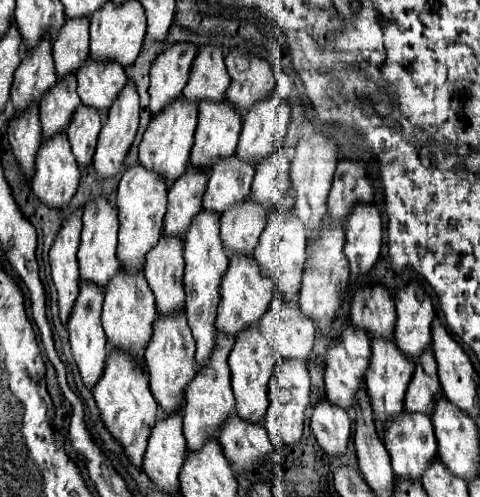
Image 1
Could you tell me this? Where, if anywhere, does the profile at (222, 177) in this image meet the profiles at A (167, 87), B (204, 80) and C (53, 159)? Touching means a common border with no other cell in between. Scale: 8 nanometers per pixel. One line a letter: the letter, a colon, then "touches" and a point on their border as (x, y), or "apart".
A: apart
B: apart
C: apart

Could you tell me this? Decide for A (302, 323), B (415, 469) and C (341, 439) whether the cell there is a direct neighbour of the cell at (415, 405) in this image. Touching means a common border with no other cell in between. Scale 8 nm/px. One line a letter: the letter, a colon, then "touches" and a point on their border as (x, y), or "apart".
A: apart
B: touches (417, 411)
C: apart

